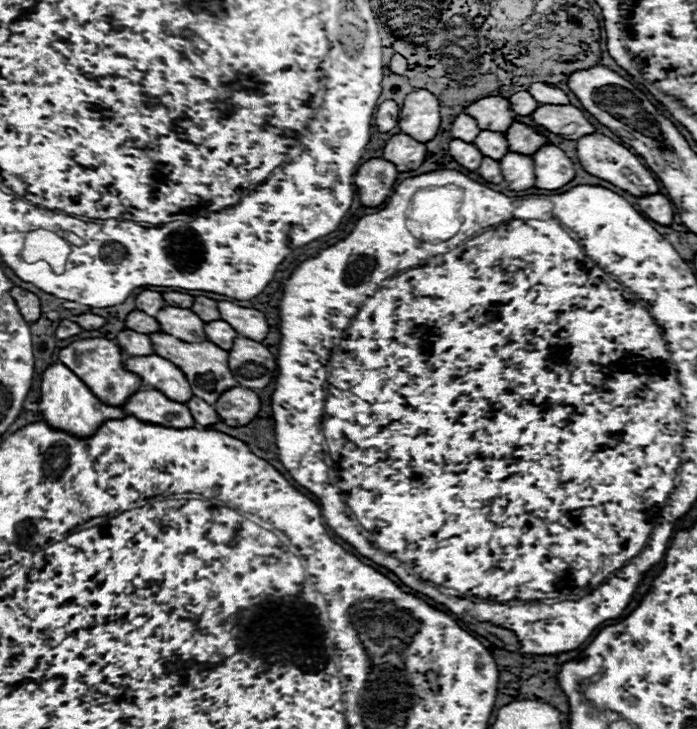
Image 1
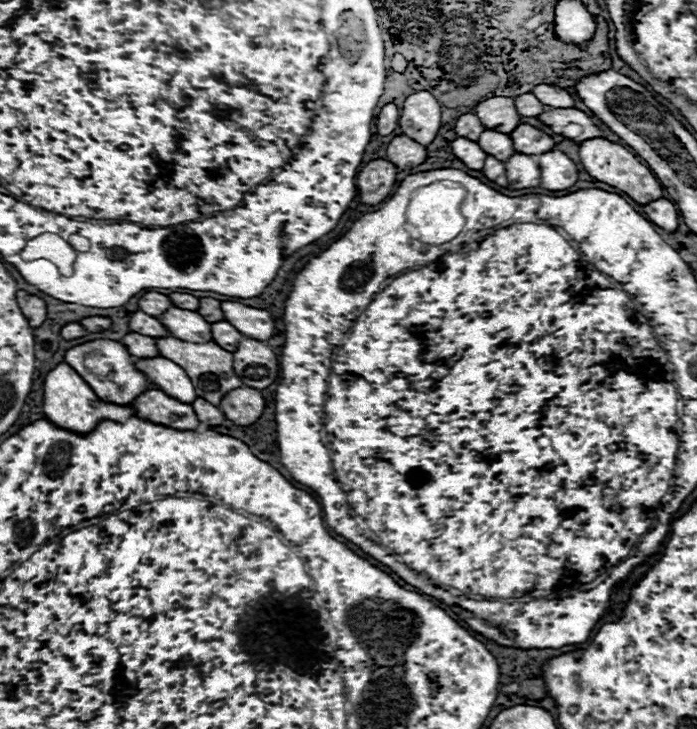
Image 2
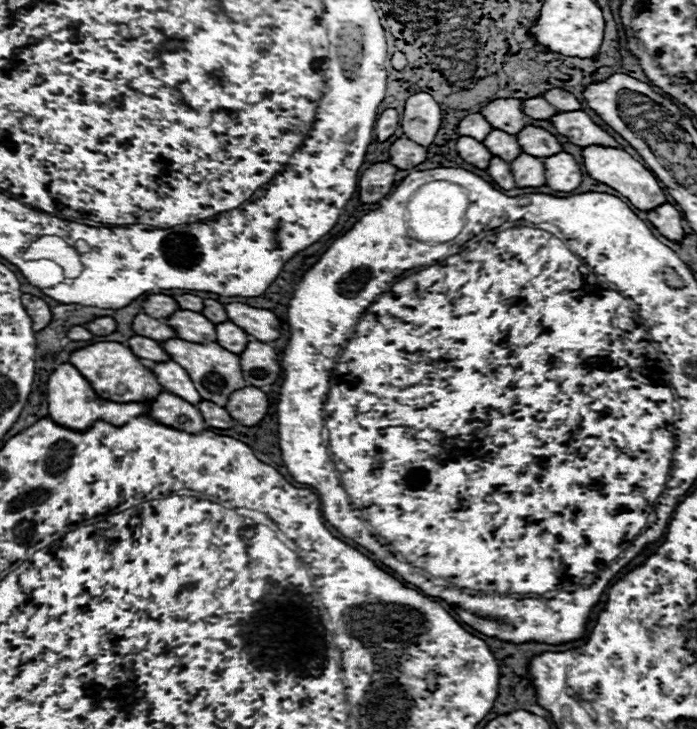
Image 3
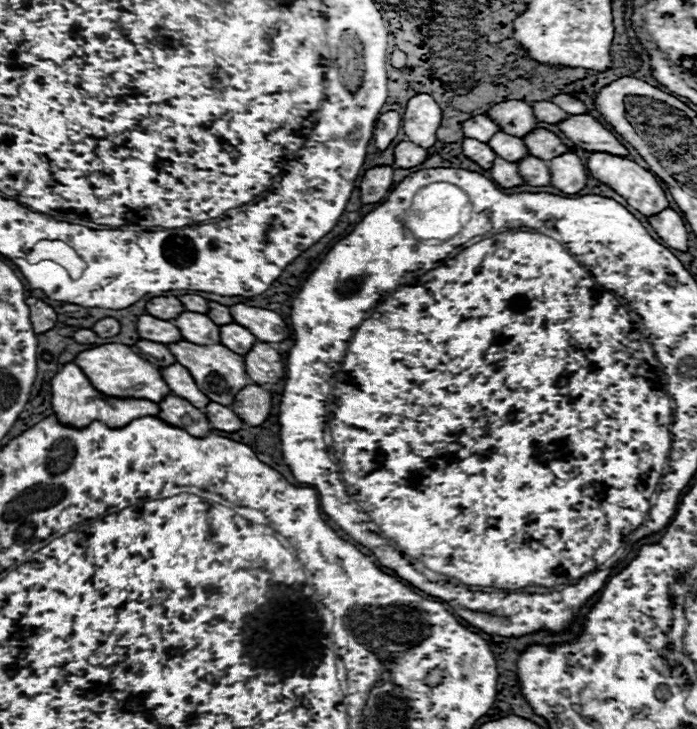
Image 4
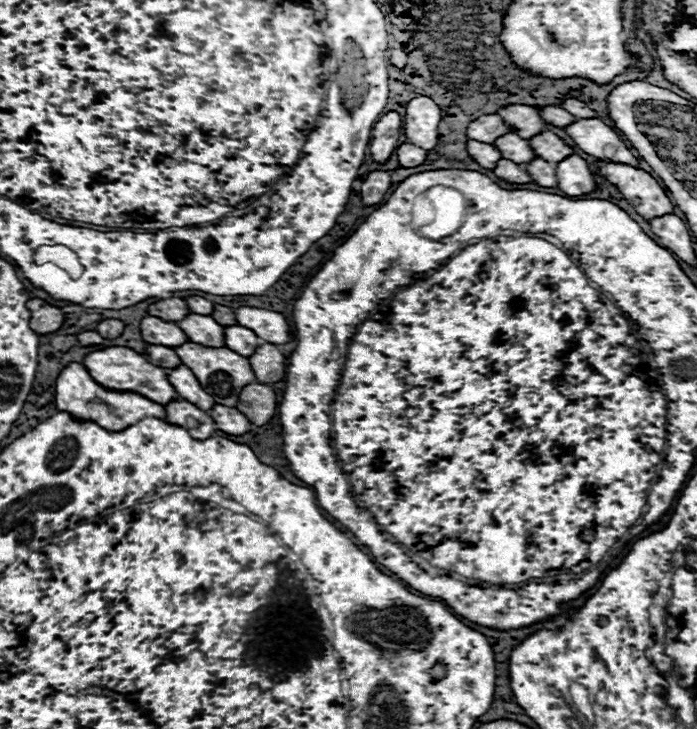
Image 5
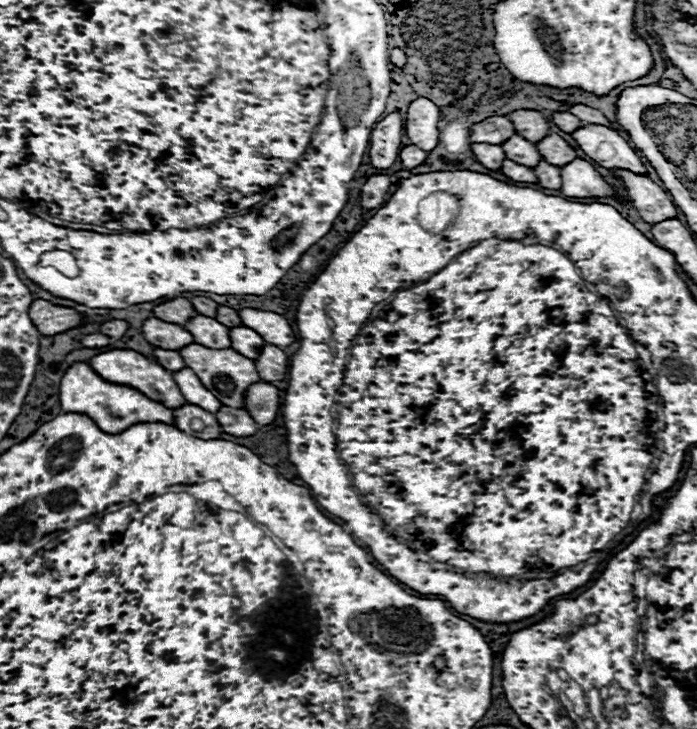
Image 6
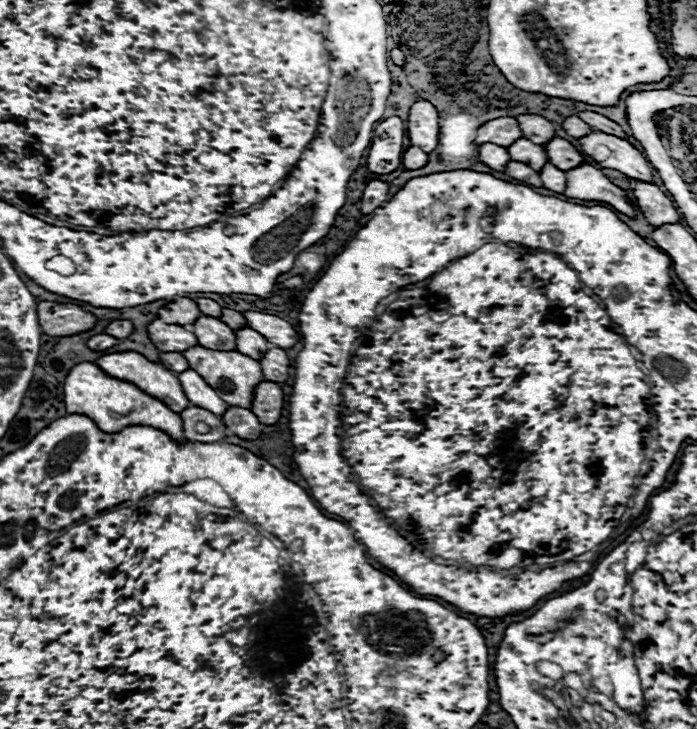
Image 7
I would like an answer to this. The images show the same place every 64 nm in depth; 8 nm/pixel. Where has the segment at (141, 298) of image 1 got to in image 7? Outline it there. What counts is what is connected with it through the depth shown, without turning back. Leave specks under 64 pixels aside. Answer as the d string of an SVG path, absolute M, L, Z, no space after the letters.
M180 298L158 310L160 320L164 320L168 324L178 324L178 326L194 324L194 320L198 320L200 316L202 316L202 312L200 312L198 304L190 298Z

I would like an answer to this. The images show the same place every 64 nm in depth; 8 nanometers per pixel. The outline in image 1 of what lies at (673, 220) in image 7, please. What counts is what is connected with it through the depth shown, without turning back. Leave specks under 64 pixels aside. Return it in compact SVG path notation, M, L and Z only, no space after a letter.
M596 132L596 134L590 134L590 136L582 138L582 140L578 140L576 144L578 144L578 148L576 148L578 160L580 160L582 168L584 168L588 174L592 174L592 176L596 176L596 178L600 178L600 180L606 180L606 182L610 182L610 184L614 184L614 186L618 186L618 188L630 192L630 194L636 196L636 198L640 198L640 196L650 196L650 194L660 192L660 186L658 186L654 174L652 174L652 172L638 160L638 156L632 154L626 146L622 146L622 144L610 140L610 138L604 136L604 134L598 134L598 132Z

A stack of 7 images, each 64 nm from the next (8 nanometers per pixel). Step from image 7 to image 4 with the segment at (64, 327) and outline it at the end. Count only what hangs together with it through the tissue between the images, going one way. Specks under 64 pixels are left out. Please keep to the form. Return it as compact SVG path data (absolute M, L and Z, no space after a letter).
M26 298L26 304L30 308L30 322L32 322L34 332L42 334L42 332L48 332L56 326L58 314L52 306L48 306L46 302L42 302L38 298Z

